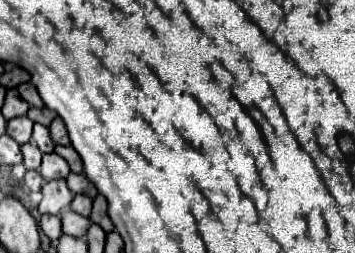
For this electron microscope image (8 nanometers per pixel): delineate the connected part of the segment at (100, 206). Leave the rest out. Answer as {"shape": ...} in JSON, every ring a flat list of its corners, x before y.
{"shape":[[97,195,97,197,93,199,93,211,91,211,89,219,91,219,93,223,101,225,107,233,113,231,113,223,111,223,111,219,109,219,109,215,107,215,107,201,105,201,103,195]]}

